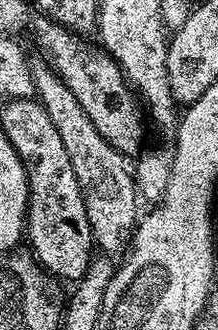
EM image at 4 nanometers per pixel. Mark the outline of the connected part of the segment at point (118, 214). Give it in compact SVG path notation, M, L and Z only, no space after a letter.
M42 59L35 60L30 70L34 76L37 100L41 101L51 116L52 123L68 151L68 159L72 159L72 171L76 171L76 183L80 183L84 207L88 211L88 223L94 232L97 248L111 259L121 258L129 246L140 217L140 198L131 166L126 166L127 158L116 152L108 139L104 139L104 135L100 135L100 131L92 127L92 119L84 115L84 107L80 107L76 95L68 91L58 75L58 70Z

